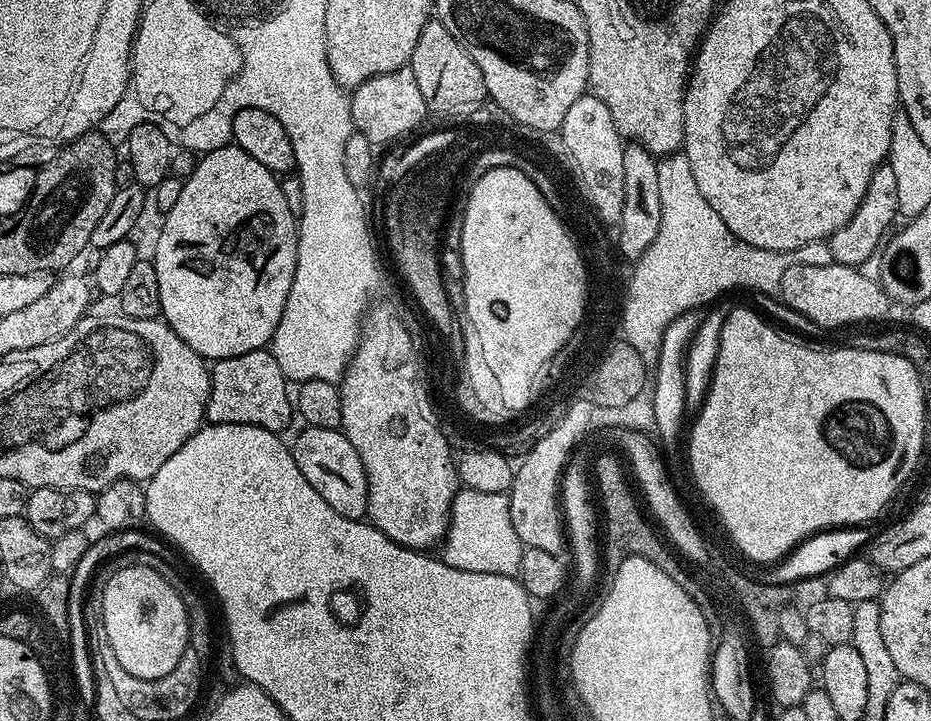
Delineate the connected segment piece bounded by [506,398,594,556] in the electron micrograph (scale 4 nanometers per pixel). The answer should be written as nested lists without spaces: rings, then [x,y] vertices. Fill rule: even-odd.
[[[576,398],[571,402],[573,404],[568,409],[563,409],[560,419],[557,420],[555,426],[550,430],[550,434],[546,434],[546,438],[542,438],[542,442],[538,442],[538,446],[534,446],[534,450],[530,450],[515,465],[512,486],[506,493],[508,501],[510,502],[510,522],[514,522],[514,534],[518,534],[521,544],[525,548],[546,550],[546,554],[554,554],[555,556],[560,556],[566,548],[564,513],[562,511],[561,501],[556,499],[556,497],[561,495],[561,477],[564,474],[565,468],[570,463],[570,457],[568,455],[571,454],[572,447],[583,438],[584,431],[591,424],[594,424],[594,407],[590,401]],[[544,492],[548,496],[554,496],[554,500],[544,500]]]

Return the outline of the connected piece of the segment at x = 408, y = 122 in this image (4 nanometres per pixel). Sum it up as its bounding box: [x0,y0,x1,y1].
[350,66,429,146]

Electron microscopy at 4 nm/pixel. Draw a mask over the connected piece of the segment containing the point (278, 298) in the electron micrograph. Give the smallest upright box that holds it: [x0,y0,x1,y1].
[154,143,298,362]

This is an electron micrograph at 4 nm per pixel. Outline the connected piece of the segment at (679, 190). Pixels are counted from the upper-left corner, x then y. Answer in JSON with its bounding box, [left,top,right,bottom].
[620,151,794,366]

